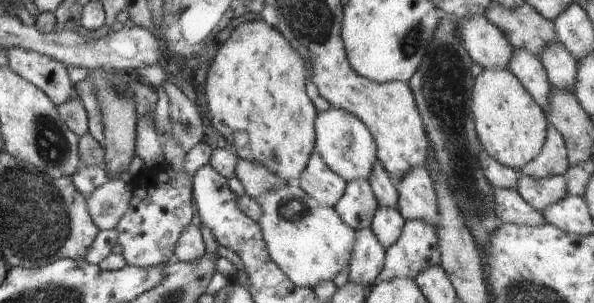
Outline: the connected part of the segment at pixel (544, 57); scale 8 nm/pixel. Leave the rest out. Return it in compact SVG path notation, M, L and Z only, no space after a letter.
M562 43L552 44L542 50L539 56L546 70L550 84L562 92L574 92L576 86L577 62Z

